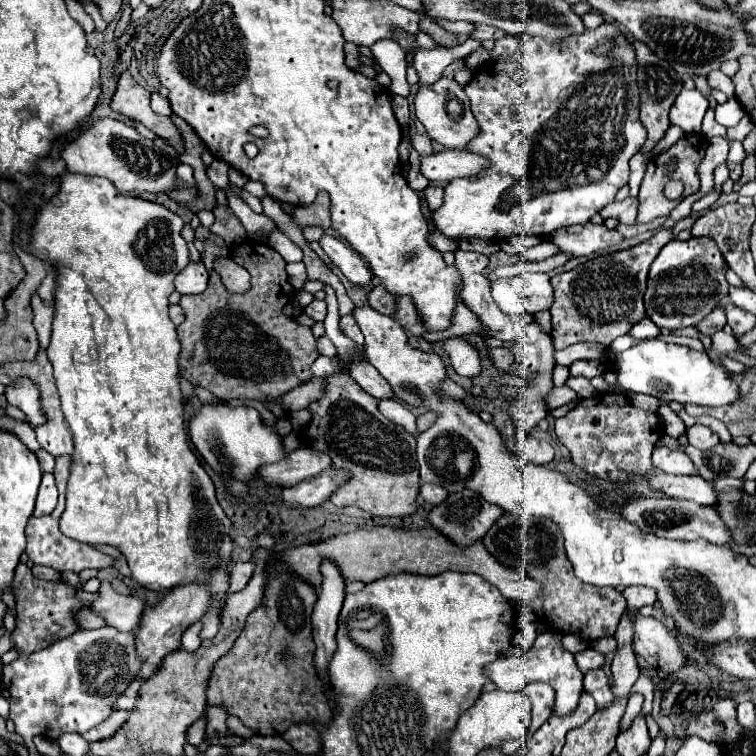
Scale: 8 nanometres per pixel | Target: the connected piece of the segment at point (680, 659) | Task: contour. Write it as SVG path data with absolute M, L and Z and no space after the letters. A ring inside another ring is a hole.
M639 612L635 614L633 650L637 656L645 658L651 668L667 674L675 674L687 664L687 658L679 650L679 642L673 636L671 626Z

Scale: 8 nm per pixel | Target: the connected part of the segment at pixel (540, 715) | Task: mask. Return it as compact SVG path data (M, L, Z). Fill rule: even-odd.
M529 682L525 686L525 694L532 704L530 733L533 734L534 729L537 730L551 716L551 702L555 702L555 692L543 682Z

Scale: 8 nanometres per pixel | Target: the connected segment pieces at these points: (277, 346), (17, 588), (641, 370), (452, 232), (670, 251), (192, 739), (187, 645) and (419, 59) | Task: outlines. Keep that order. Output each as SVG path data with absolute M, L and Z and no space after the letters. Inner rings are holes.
M243 242L231 250L231 258L241 264L251 274L251 290L243 294L233 294L221 286L219 276L209 276L209 286L205 292L197 296L181 296L179 304L185 312L185 320L181 326L177 326L177 338L181 342L179 352L179 368L181 376L185 376L191 384L201 386L201 378L207 382L207 388L217 398L239 398L239 400L257 400L267 410L271 410L277 418L287 418L287 412L281 404L275 404L271 400L281 398L287 394L287 386L291 386L291 376L297 376L299 382L311 380L311 364L319 358L317 350L317 338L313 336L311 328L301 326L297 320L283 314L283 308L289 304L289 300L295 296L293 286L289 284L289 278L285 274L285 260L267 244L263 242Z
M21 562L15 570L15 578L9 586L13 590L15 602L17 602L17 624L11 634L15 648L23 654L31 654L35 650L43 650L45 646L67 638L77 628L77 622L73 618L73 612L79 606L85 606L85 602L75 598L75 588L63 584L63 582L45 582L31 574L31 570Z
M641 340L639 344L631 346L621 354L611 354L611 360L615 362L615 374L619 380L617 386L611 386L611 392L621 392L621 394L643 392L665 402L675 400L679 404L699 404L699 406L727 406L739 400L739 388L733 382L731 372L721 362L713 362L705 352L697 352L689 346L679 346L661 340Z
M605 22L597 30L585 30L581 36L567 38L563 44L529 38L521 44L521 50L511 62L501 64L501 68L495 66L479 72L465 86L465 94L471 98L473 116L481 128L467 150L489 158L491 168L445 186L443 206L433 212L433 222L453 240L505 240L517 234L545 236L559 228L587 222L595 212L613 202L617 190L627 184L629 160L641 150L647 138L639 122L635 52L617 24ZM609 36L615 36L619 46L605 56L593 54L593 48Z
M691 238L691 240L671 240L665 244L649 268L647 292L645 292L645 314L659 326L667 330L677 330L685 326L695 326L703 320L719 302L727 296L725 280L725 260L711 238Z
M199 718L197 722L193 722L189 728L187 728L187 742L189 744L195 744L199 746L203 742L203 736L205 736L205 724L207 724L207 718Z
M195 622L195 624L191 624L191 628L187 628L185 632L183 632L183 650L185 652L195 652L197 648L199 648L199 644L201 644L201 638L199 638L199 622Z
M469 38L467 42L455 46L455 48L435 48L435 50L425 50L421 48L413 56L413 66L419 76L419 86L429 86L435 80L441 78L441 72L445 66L449 66L455 58L465 58L473 50L481 46L481 40Z

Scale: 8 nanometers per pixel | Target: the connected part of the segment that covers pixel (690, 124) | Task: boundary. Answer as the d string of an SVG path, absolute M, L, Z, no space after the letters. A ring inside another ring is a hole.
M681 90L675 104L671 106L671 122L675 126L681 126L685 134L701 132L703 116L709 108L707 98L699 90Z

